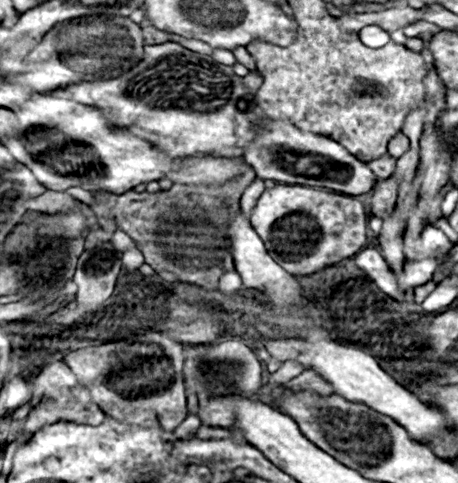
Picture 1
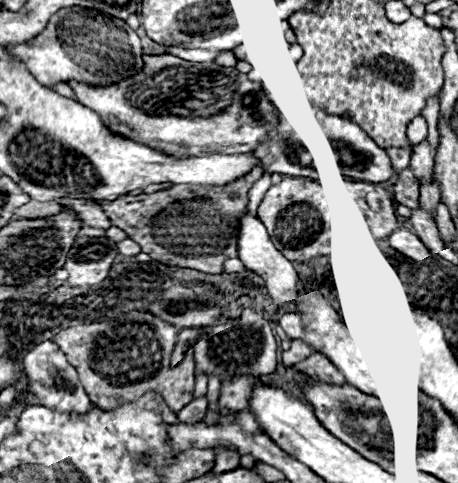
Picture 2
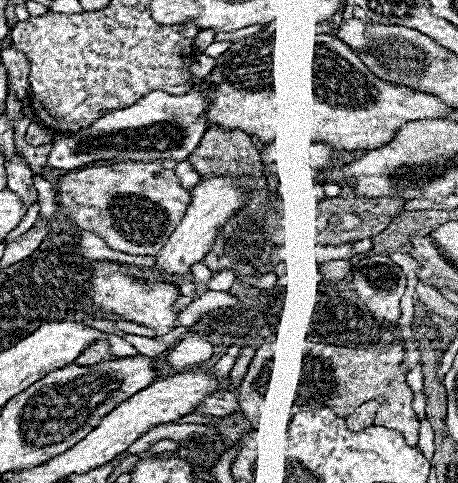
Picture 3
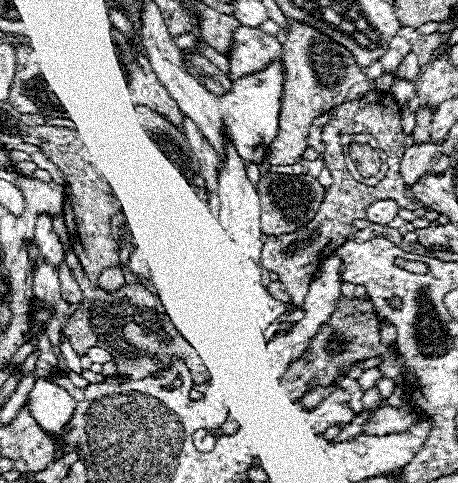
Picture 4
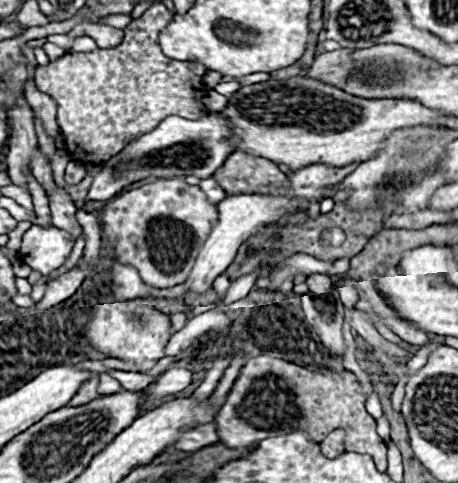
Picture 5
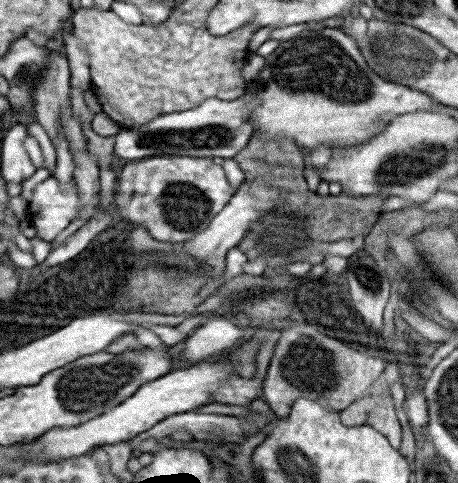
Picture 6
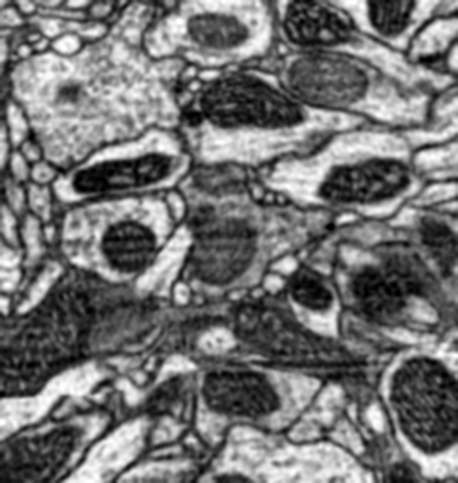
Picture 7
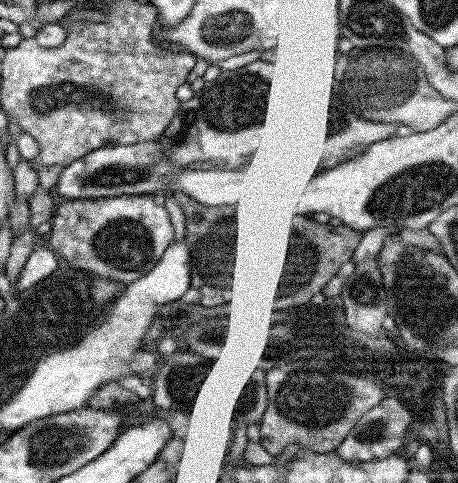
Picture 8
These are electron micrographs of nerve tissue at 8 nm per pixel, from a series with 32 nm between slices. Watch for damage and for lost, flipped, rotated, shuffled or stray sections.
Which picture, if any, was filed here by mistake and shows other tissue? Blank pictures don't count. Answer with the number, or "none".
4

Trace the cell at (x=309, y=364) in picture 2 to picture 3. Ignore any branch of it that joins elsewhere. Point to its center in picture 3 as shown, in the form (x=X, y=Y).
(x=97, y=352)

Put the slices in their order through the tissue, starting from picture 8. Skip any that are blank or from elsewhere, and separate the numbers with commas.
8, 2, 1, 7, 6, 3, 5

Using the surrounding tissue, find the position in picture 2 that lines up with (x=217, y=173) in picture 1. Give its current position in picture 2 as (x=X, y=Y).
(x=224, y=170)

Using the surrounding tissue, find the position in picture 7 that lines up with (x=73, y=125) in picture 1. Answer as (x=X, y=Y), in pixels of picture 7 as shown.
(x=354, y=152)

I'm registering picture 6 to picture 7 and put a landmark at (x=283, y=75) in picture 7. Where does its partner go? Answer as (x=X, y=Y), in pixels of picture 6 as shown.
(x=363, y=40)

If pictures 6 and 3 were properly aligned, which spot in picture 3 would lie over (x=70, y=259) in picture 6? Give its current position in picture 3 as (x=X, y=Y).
(x=27, y=257)

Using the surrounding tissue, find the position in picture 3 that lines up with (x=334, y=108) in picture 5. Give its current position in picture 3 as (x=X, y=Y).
(x=352, y=81)

